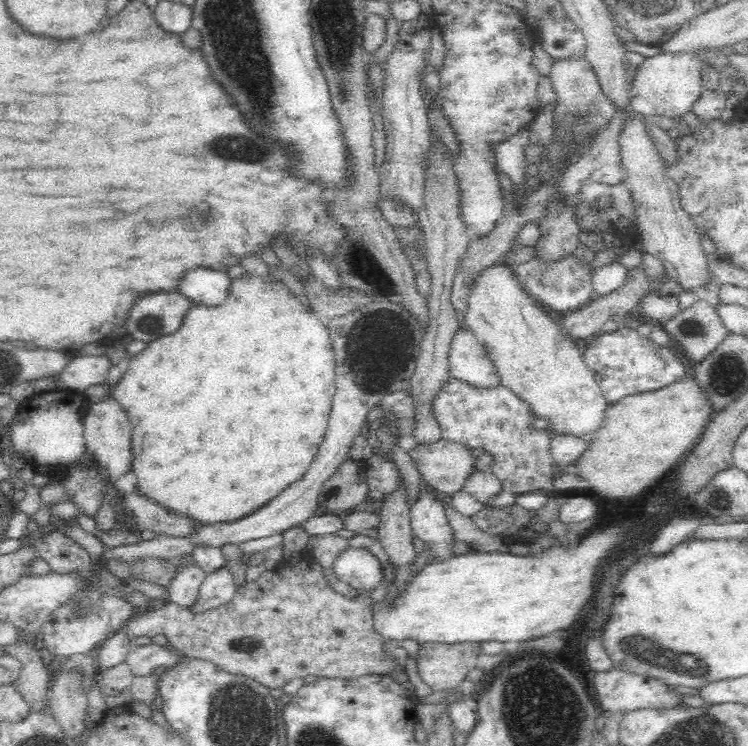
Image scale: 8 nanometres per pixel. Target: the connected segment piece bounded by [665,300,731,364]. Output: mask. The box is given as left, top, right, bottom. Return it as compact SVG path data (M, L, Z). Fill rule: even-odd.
M703 300L694 302L669 319L665 329L698 364L709 357L731 333L718 315L717 308Z

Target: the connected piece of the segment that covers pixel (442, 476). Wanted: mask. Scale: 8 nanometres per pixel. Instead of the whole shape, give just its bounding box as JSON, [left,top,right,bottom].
[407,438,478,495]

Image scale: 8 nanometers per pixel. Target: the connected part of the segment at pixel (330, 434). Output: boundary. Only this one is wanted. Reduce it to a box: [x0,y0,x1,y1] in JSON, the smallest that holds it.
[99,301,422,564]

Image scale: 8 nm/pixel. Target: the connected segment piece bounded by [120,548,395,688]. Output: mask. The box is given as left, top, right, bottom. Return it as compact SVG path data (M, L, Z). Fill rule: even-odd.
M305 548L300 555L279 563L273 570L238 586L232 600L226 604L204 612L190 612L168 603L130 619L120 632L130 643L142 636L163 634L178 654L213 660L226 670L256 678L270 688L284 688L292 679L304 676L354 680L362 675L386 674L395 668L390 654L383 653L386 640L376 630L372 600L368 595L352 601L332 589L312 549Z

